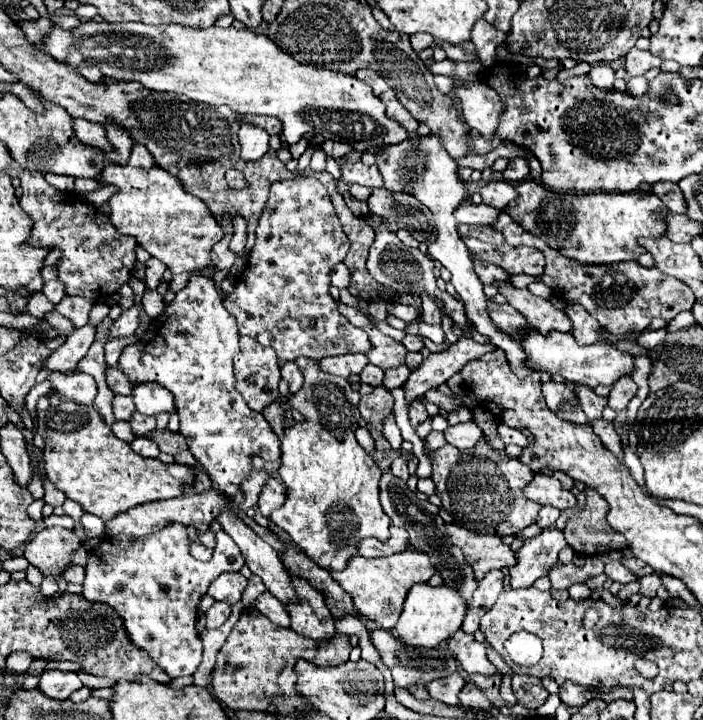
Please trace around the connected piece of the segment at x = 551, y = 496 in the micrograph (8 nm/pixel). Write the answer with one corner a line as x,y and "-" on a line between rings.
537,474
533,478
533,482
523,490
523,494
533,502
539,502
543,506
549,504
549,506
555,506
559,510
567,510
567,508
577,506
577,498
569,490
565,490
561,486
561,482
553,476

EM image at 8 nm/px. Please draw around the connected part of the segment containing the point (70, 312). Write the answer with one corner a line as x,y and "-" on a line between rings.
65,296
57,306
55,310
59,314
63,314
65,318
69,318
75,328
81,328
89,322
89,310
93,308
93,302
91,300
83,300
81,296

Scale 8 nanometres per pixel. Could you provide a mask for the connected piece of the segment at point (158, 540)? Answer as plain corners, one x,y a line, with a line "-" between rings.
169,524
163,532
143,538
115,536
103,540
89,552
83,598
101,602
123,618
129,640
145,650
171,678
189,676
201,664
201,640
195,630
197,610
209,584
223,572
239,572
245,566
243,554
231,536
217,532
217,546
209,562
199,562
189,554
189,536
183,524

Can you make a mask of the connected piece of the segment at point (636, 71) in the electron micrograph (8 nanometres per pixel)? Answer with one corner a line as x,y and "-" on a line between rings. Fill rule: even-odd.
631,48
631,52
627,52
625,56
625,70
629,76
641,76
651,68
659,68
663,60
659,60
657,56
653,56
647,50
639,50
639,48

